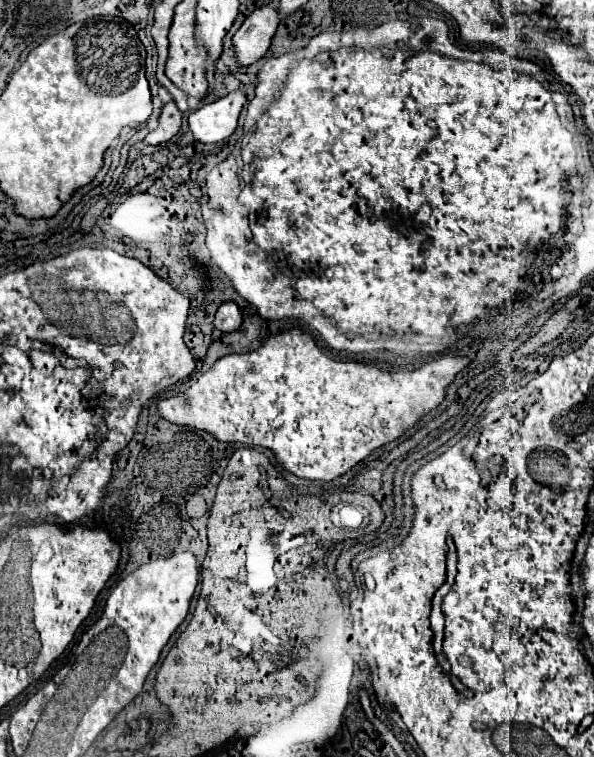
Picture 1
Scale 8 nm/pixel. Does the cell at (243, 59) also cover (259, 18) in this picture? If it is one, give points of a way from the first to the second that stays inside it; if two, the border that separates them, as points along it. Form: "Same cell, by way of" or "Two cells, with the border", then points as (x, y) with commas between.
Same cell, by way of (258, 29)

